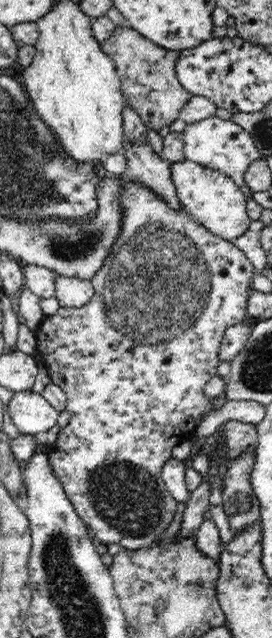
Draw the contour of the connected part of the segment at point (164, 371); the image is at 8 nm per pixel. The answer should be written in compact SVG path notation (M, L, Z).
M127 173L122 175L125 179L123 193L120 193L119 201L123 206L123 227L116 240L115 245L110 249L110 256L103 263L100 270L93 276L91 282L95 293L93 297L80 308L70 309L60 307L52 316L46 315L43 319L33 324L36 337L36 353L41 357L43 364L47 366L47 372L51 382L58 385L67 396L65 411L70 414L70 422L61 428L57 440L50 448L50 459L52 469L56 471L56 477L64 484L64 491L68 499L72 501L72 507L82 518L88 528L92 529L94 535L102 543L109 545L120 545L128 550L140 550L150 548L164 531L170 527L175 519L177 501L168 493L162 470L166 462L173 459L172 450L180 440L188 439L189 433L193 434L194 429L217 408L214 404L216 398L204 393L204 386L218 374L217 368L221 359L219 352L221 340L225 330L233 324L239 323L247 317L246 296L250 282L254 278L254 266L248 258L240 251L234 242L217 237L208 229L188 215L187 211L176 211L150 189L140 185L138 181L132 180Z

